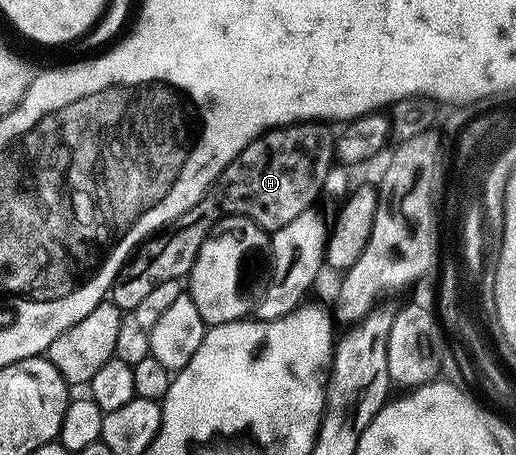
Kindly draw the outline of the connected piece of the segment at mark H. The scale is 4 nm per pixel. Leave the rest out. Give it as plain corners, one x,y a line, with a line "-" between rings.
300,121
294,125
281,125
277,129
269,129
245,151
221,171
221,175
211,186
210,190
204,193
203,197
185,215
181,215
170,225
159,230
158,233
147,238
127,261
117,271
109,290
109,299
120,311
126,311
137,307
142,303
160,283
169,283
169,279
183,279
188,276
197,259
197,251
201,251
201,243
210,235
215,227
215,222
222,217
248,217
256,221
262,229
274,231
285,227
292,219
297,219
301,211
312,208
323,189
323,181
319,176
327,177
331,173
331,161
336,160
335,142
336,134
331,134
332,126
318,121

